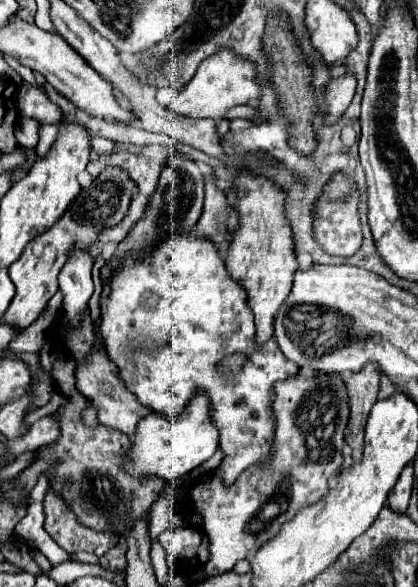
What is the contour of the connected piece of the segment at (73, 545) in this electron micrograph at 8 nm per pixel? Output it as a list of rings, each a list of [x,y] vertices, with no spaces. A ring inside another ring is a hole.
[[[48,490],[44,496],[44,512],[46,512],[46,532],[52,536],[52,540],[64,548],[66,552],[92,552],[96,556],[102,556],[106,550],[110,550],[118,536],[114,532],[94,532],[78,522],[66,500],[56,494],[54,490]]]

